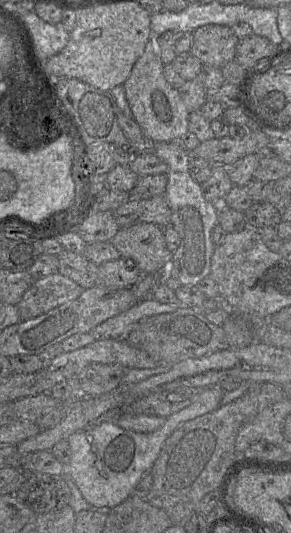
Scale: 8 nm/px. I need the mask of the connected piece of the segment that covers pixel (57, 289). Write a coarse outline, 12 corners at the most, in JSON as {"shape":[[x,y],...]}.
{"shape":[[58,272],[34,280],[16,304],[21,321],[83,290]]}

